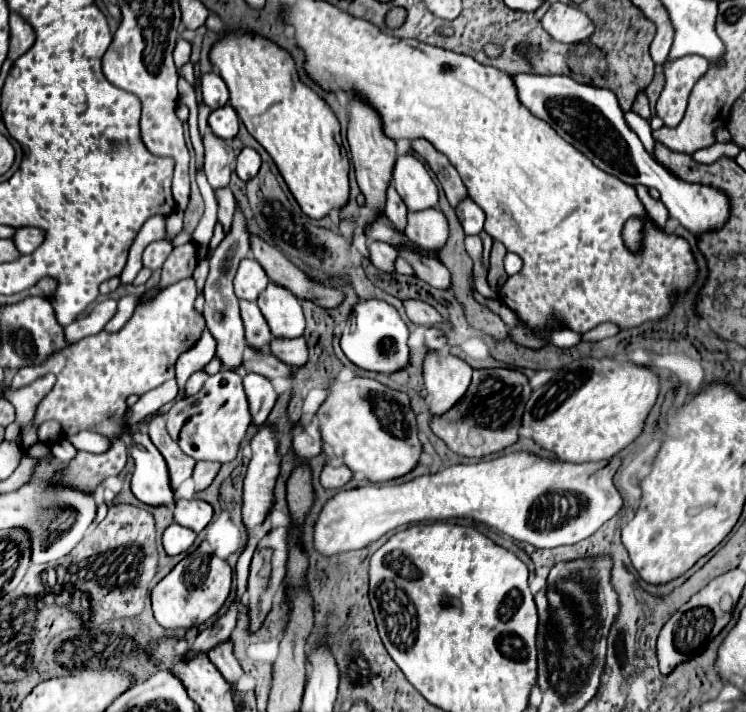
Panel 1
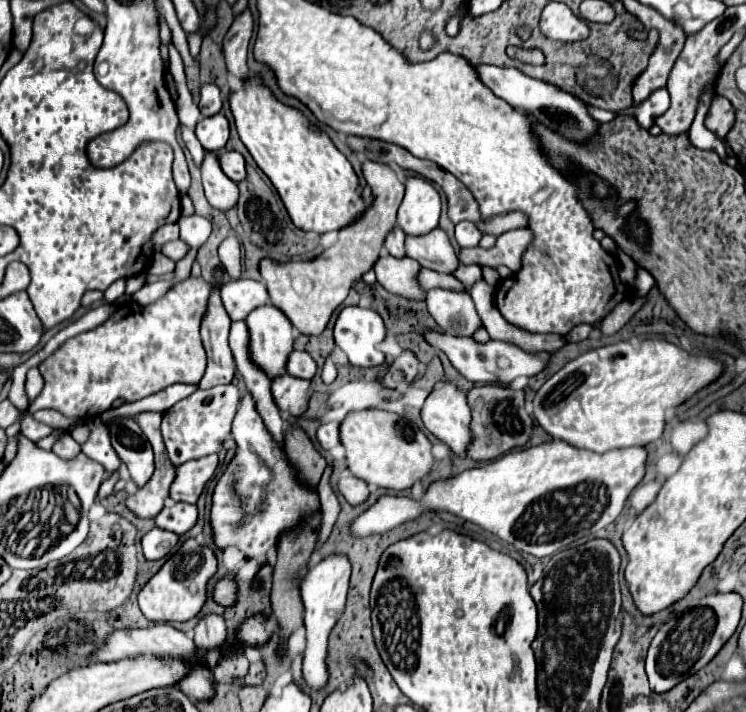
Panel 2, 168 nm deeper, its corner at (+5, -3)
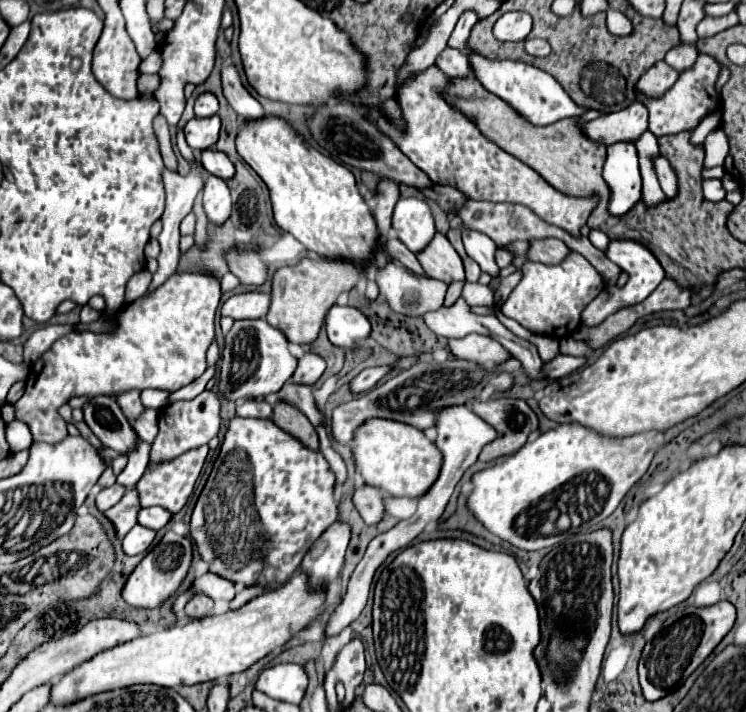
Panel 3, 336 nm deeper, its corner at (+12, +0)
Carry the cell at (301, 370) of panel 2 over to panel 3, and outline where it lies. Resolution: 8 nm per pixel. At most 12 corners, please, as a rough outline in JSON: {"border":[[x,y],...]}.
{"border":[[304,353],[292,381],[314,385],[326,369],[316,353]]}

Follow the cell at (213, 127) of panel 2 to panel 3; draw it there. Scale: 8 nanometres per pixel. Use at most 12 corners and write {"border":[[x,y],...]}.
{"border":[[218,115],[194,117],[184,127],[194,151],[214,147]]}

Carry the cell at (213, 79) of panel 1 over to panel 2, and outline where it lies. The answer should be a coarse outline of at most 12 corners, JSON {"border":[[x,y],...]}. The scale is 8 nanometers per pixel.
{"border":[[215,84],[201,86],[199,110],[215,116],[223,108],[221,90]]}

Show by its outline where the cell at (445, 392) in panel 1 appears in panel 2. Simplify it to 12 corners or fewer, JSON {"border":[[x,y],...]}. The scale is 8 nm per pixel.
{"border":[[457,386],[425,400],[425,428],[455,456],[471,444],[471,410]]}

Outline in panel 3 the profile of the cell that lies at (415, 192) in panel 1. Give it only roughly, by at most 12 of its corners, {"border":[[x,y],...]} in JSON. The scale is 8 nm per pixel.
{"border":[[398,199],[392,227],[414,253],[436,233],[424,199]]}

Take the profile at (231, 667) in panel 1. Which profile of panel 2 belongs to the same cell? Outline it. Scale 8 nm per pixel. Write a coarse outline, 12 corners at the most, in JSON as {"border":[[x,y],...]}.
{"border":[[207,614],[195,626],[195,646],[213,650],[227,638],[223,616]]}

